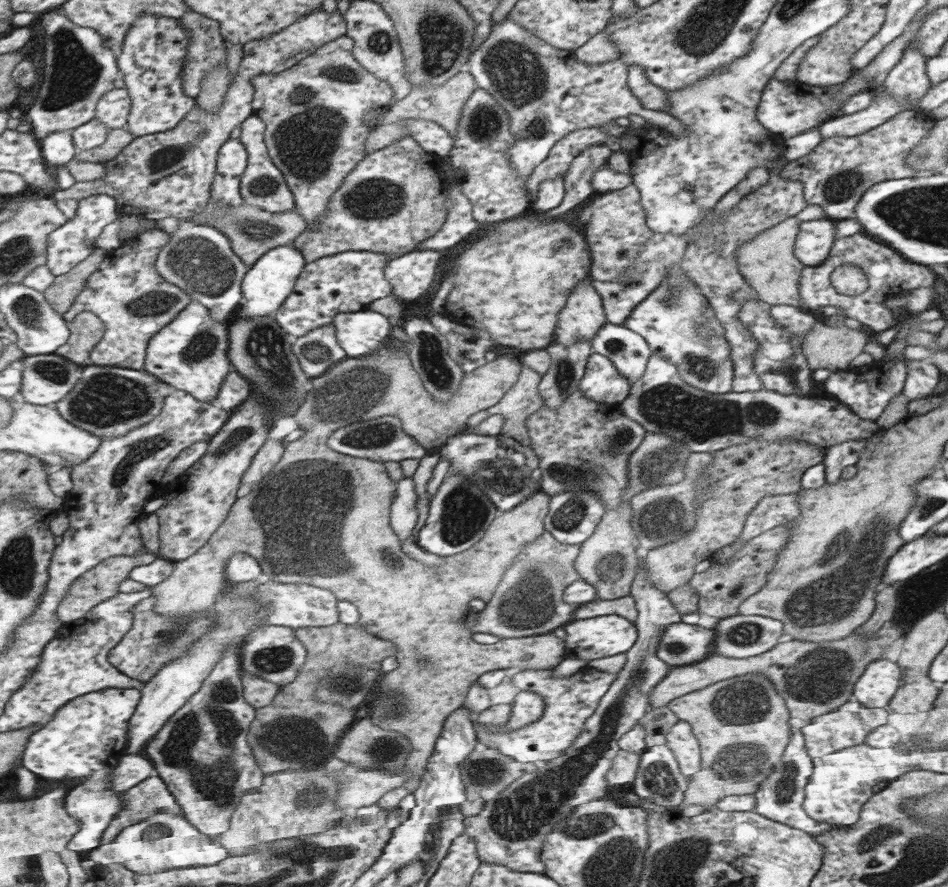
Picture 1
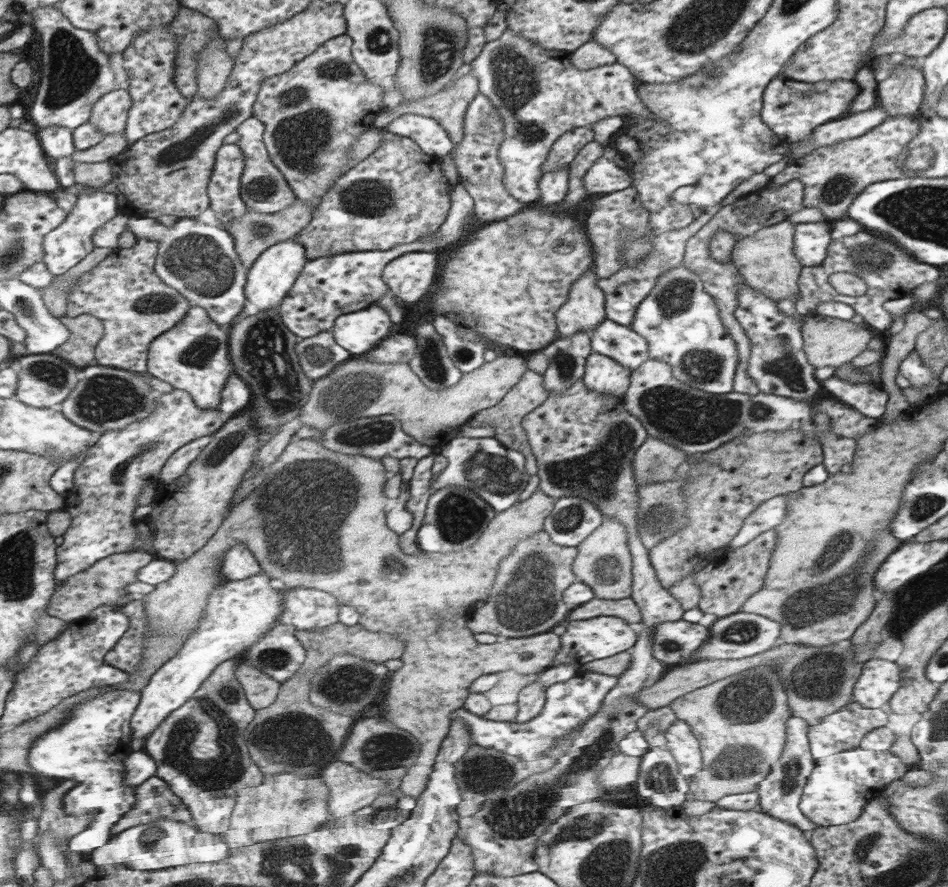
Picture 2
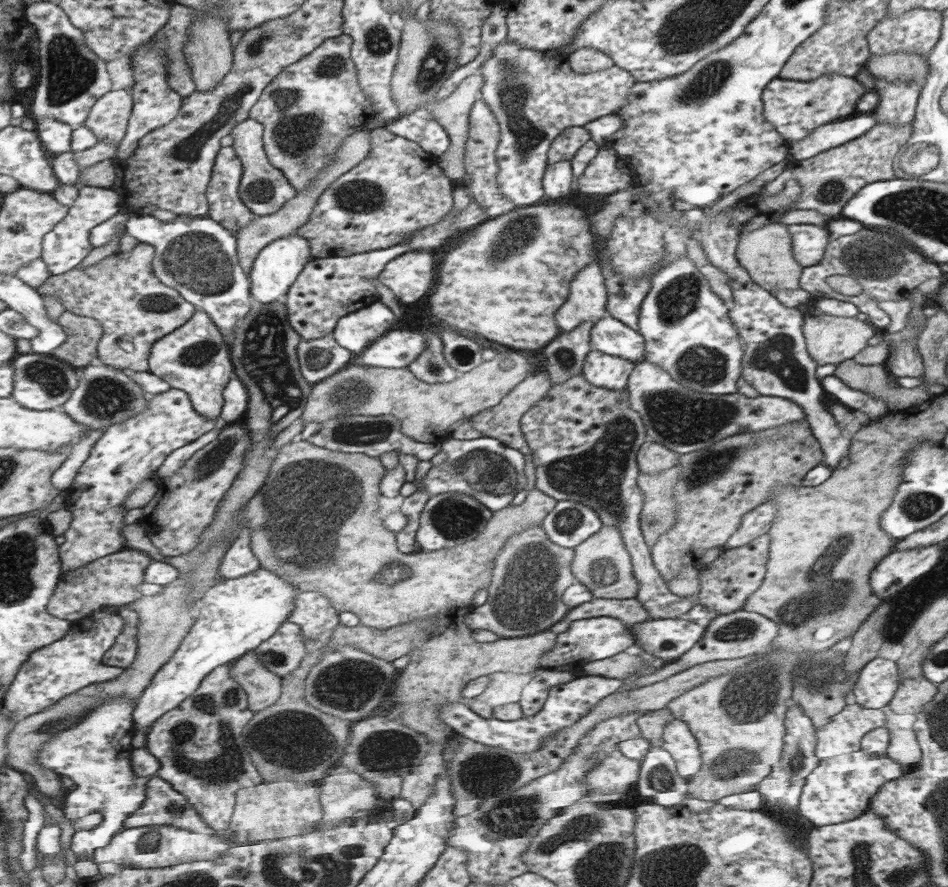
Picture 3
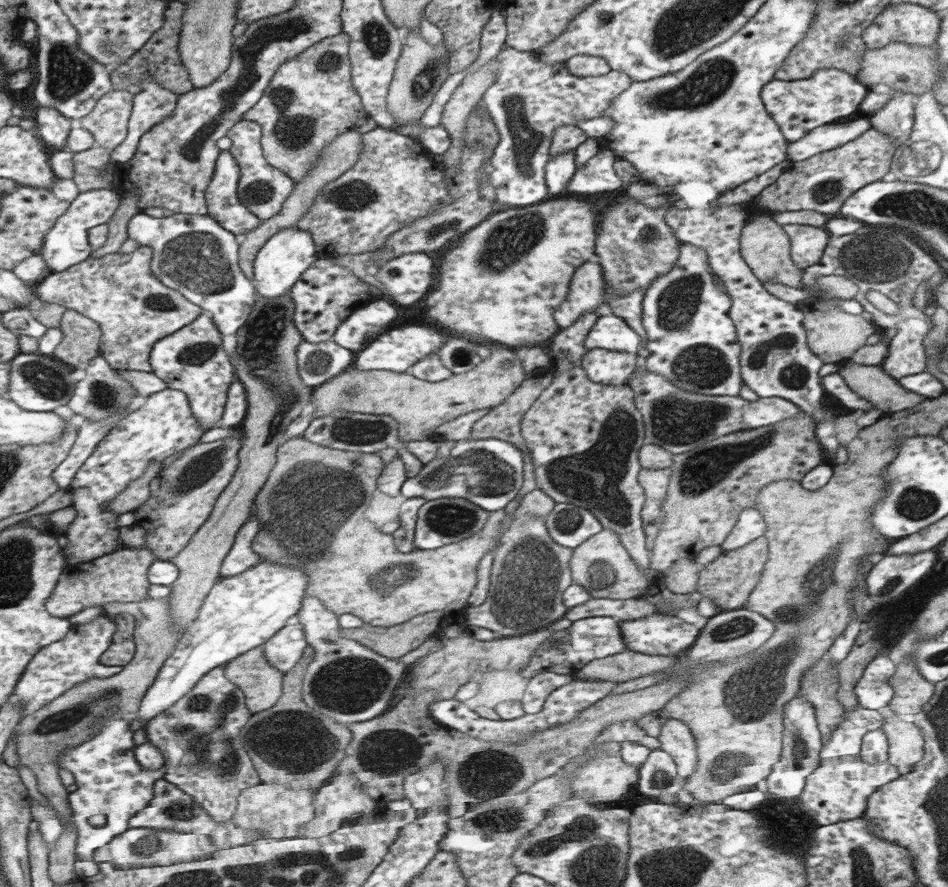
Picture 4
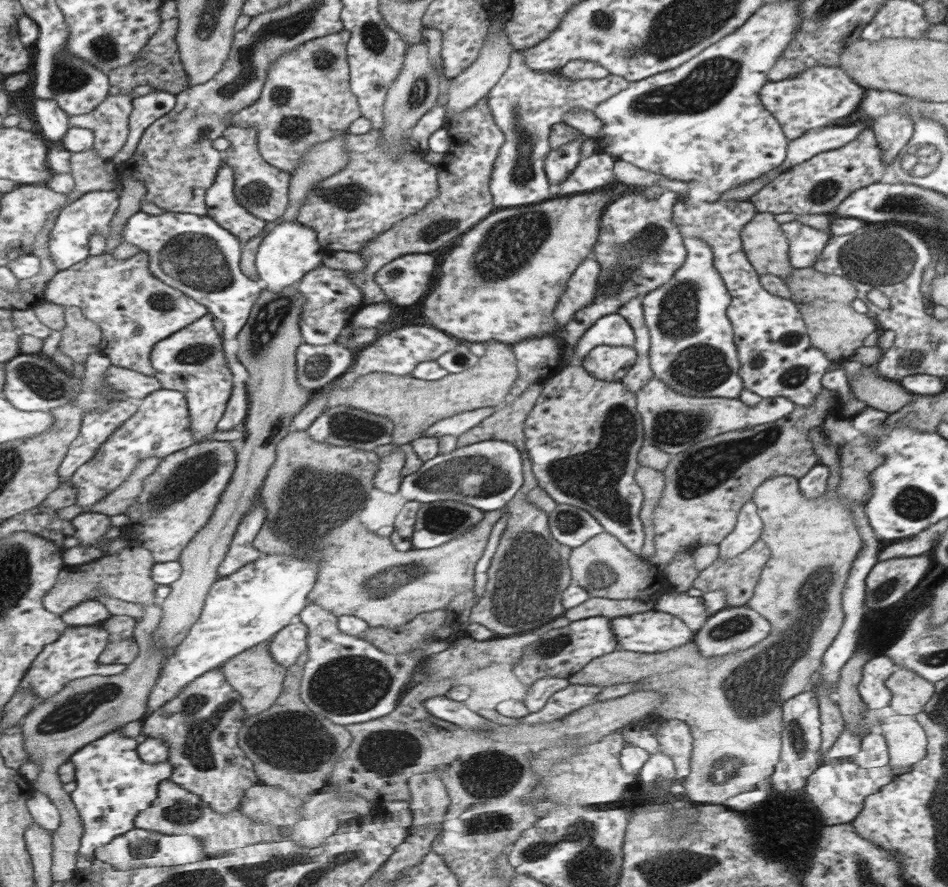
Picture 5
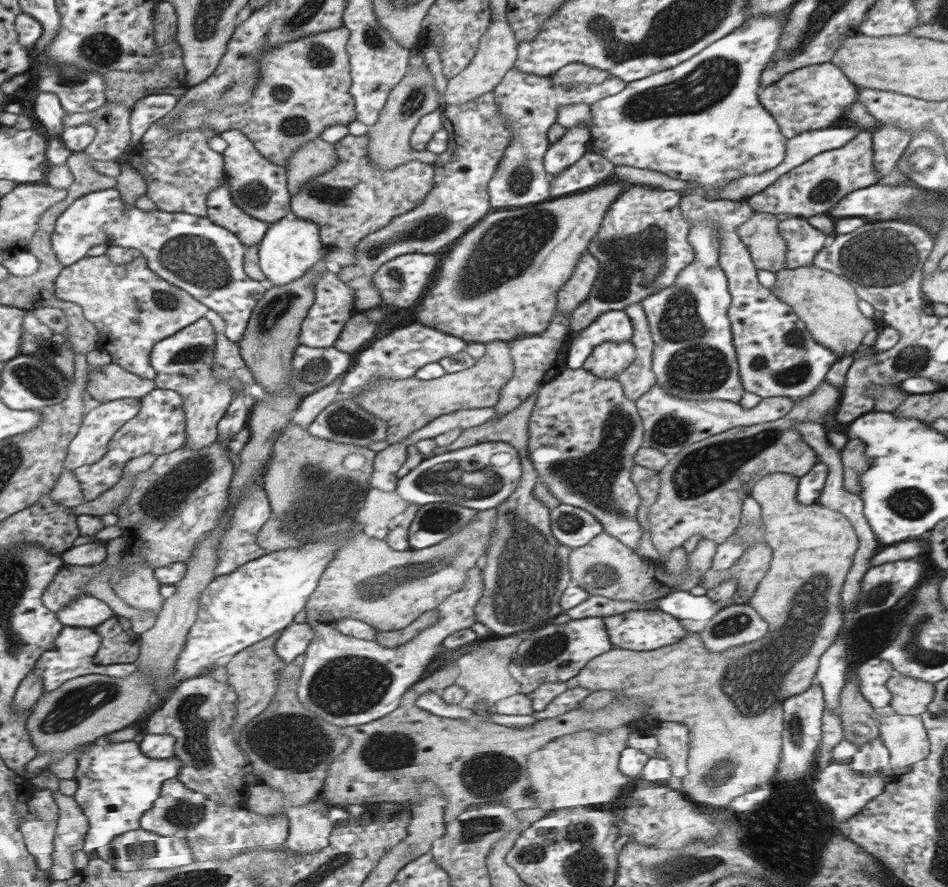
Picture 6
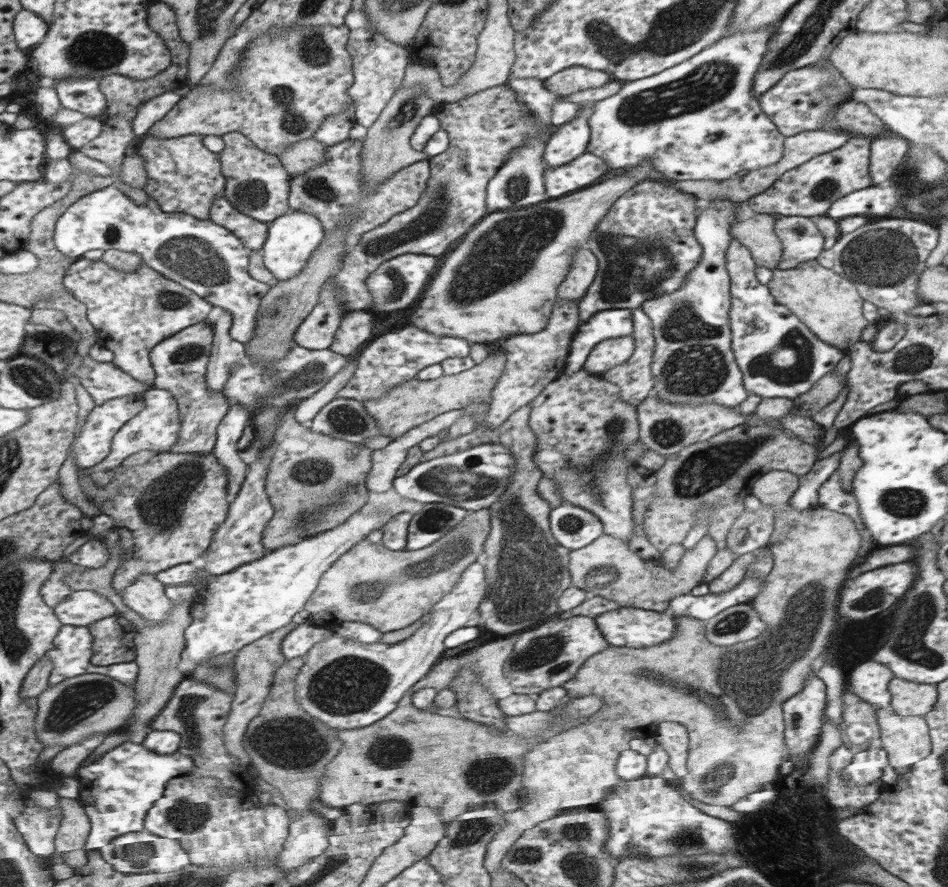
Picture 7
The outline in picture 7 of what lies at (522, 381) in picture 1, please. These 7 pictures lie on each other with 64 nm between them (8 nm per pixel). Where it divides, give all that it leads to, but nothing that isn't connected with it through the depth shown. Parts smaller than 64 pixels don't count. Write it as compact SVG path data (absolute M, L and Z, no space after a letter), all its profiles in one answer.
M531 404L519 408L517 412L513 412L499 428L485 428L485 426L475 426L471 432L467 432L465 436L459 436L451 442L445 444L437 444L433 450L425 452L421 462L433 460L437 456L445 456L445 454L453 454L459 450L467 450L467 448L477 448L483 444L501 444L505 448L509 448L515 456L515 476L511 478L509 488L505 490L505 494L491 504L487 510L491 512L491 530L489 536L485 540L485 554L487 554L487 564L485 564L485 578L489 588L487 600L483 600L483 606L479 606L479 614L483 616L483 628L487 630L487 634L515 634L515 632L523 632L523 630L535 630L541 624L547 624L551 620L557 620L557 616L565 610L559 608L559 596L563 596L563 592L567 592L569 586L569 576L567 576L567 550L563 546L559 546L559 542L555 542L555 536L551 534L551 524L549 524L549 514L551 514L551 506L547 500L543 500L539 496L539 484L543 482L543 472L539 472L537 464L533 462L535 458L535 436L529 430L529 414L531 414Z

